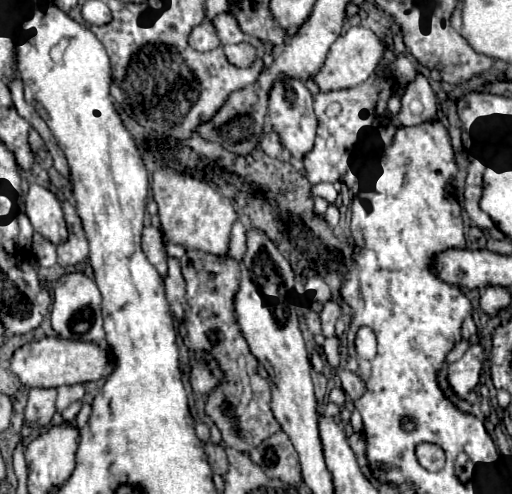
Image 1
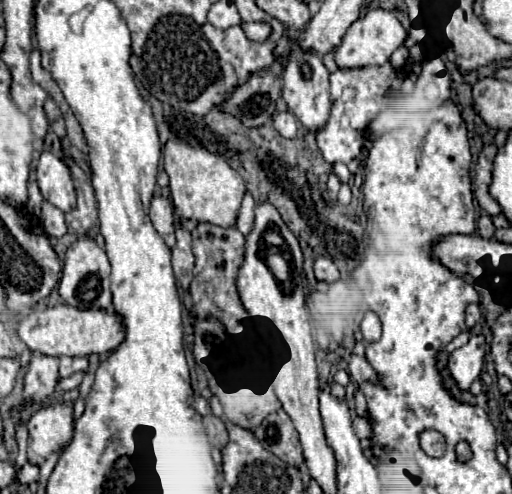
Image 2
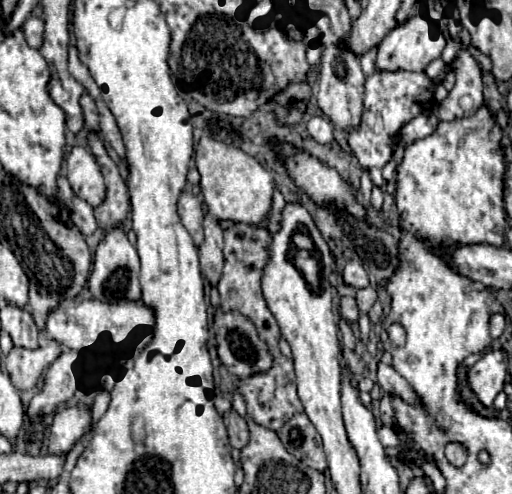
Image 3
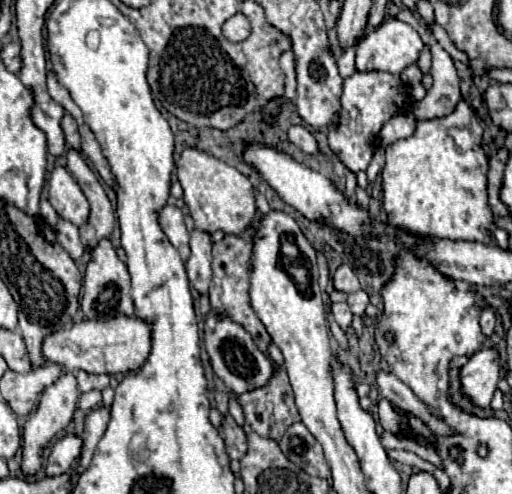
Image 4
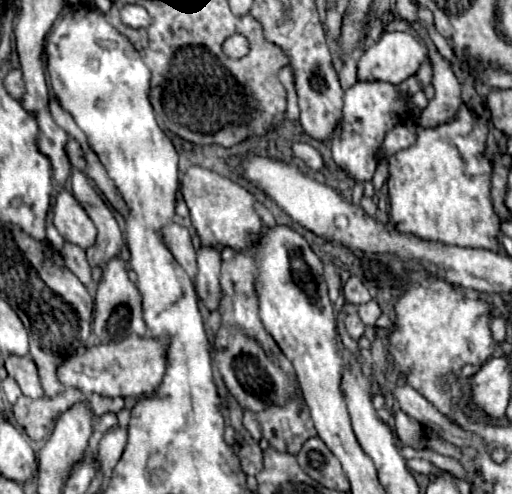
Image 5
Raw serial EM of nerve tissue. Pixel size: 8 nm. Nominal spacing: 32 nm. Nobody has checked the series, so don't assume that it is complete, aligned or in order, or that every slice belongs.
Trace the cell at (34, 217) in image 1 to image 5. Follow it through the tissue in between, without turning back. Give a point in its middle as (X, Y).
(73, 223)

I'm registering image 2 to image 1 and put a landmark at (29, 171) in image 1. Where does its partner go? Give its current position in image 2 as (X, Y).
(43, 139)

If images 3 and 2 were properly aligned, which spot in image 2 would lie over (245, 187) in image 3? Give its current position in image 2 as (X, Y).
(214, 186)

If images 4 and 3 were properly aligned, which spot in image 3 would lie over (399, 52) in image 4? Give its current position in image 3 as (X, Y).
(423, 50)

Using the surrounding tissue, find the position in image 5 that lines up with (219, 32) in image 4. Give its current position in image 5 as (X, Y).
(219, 50)

